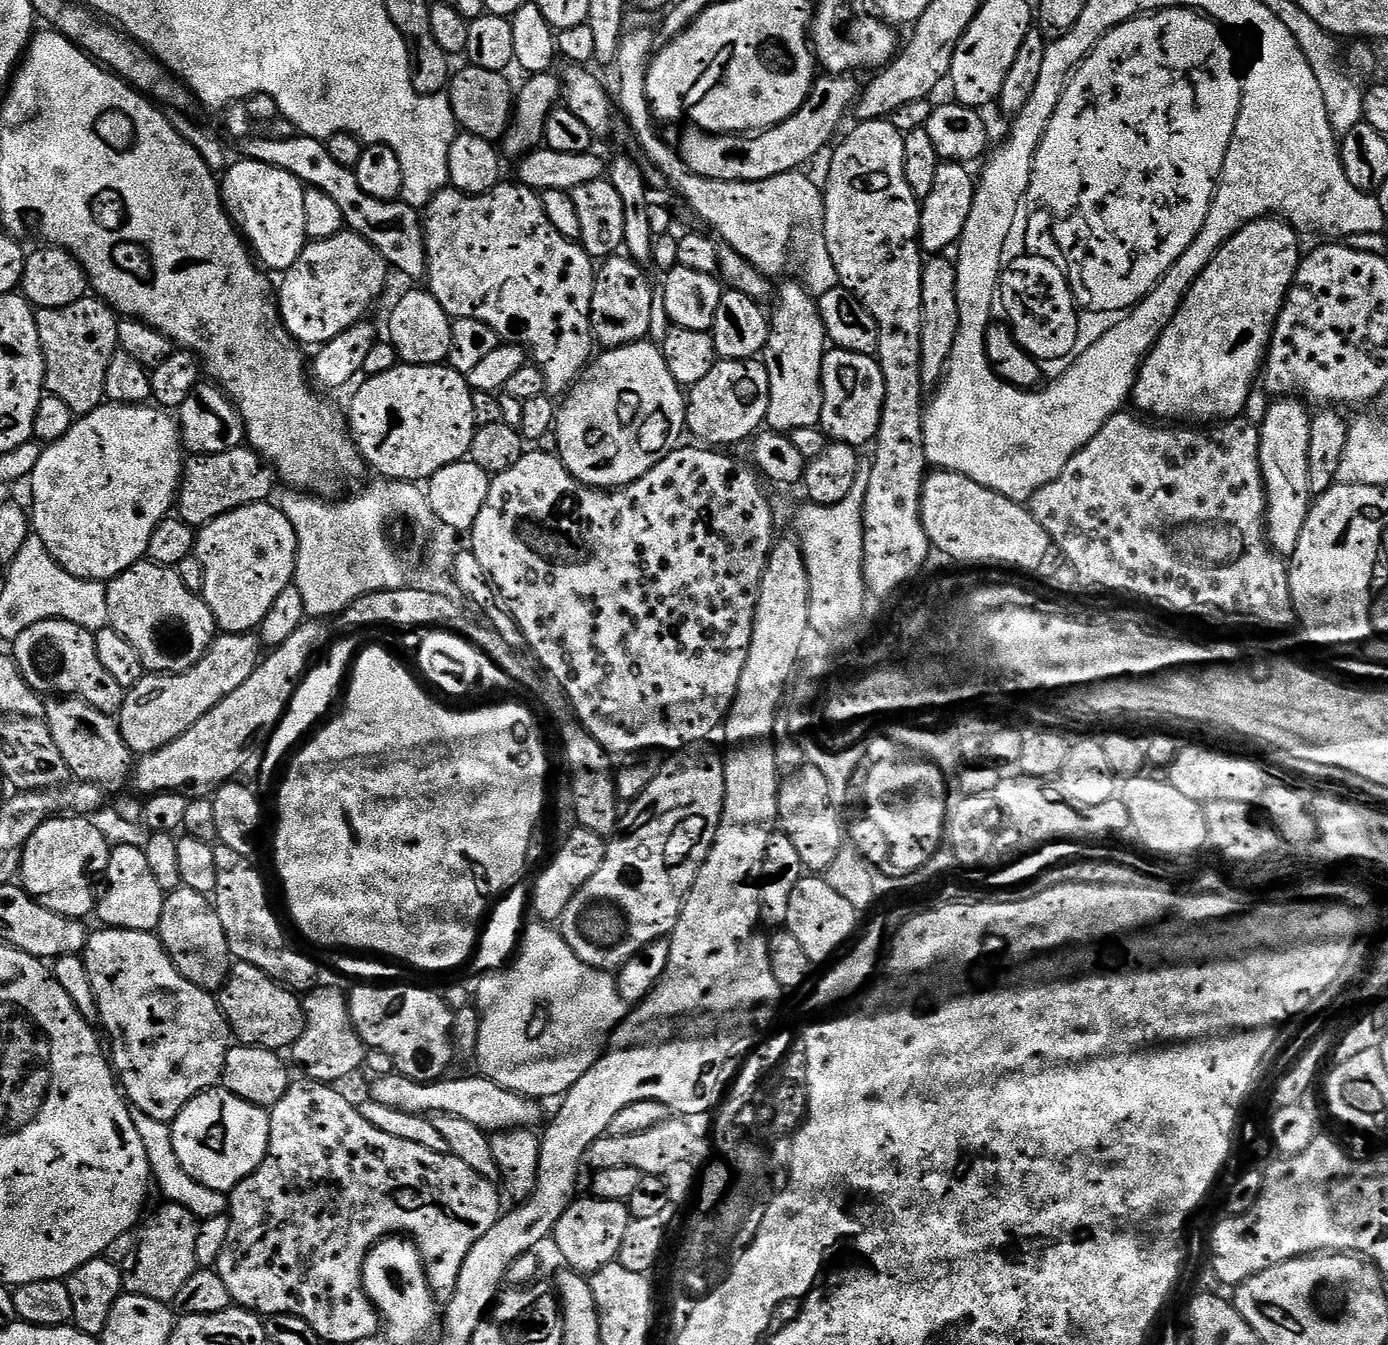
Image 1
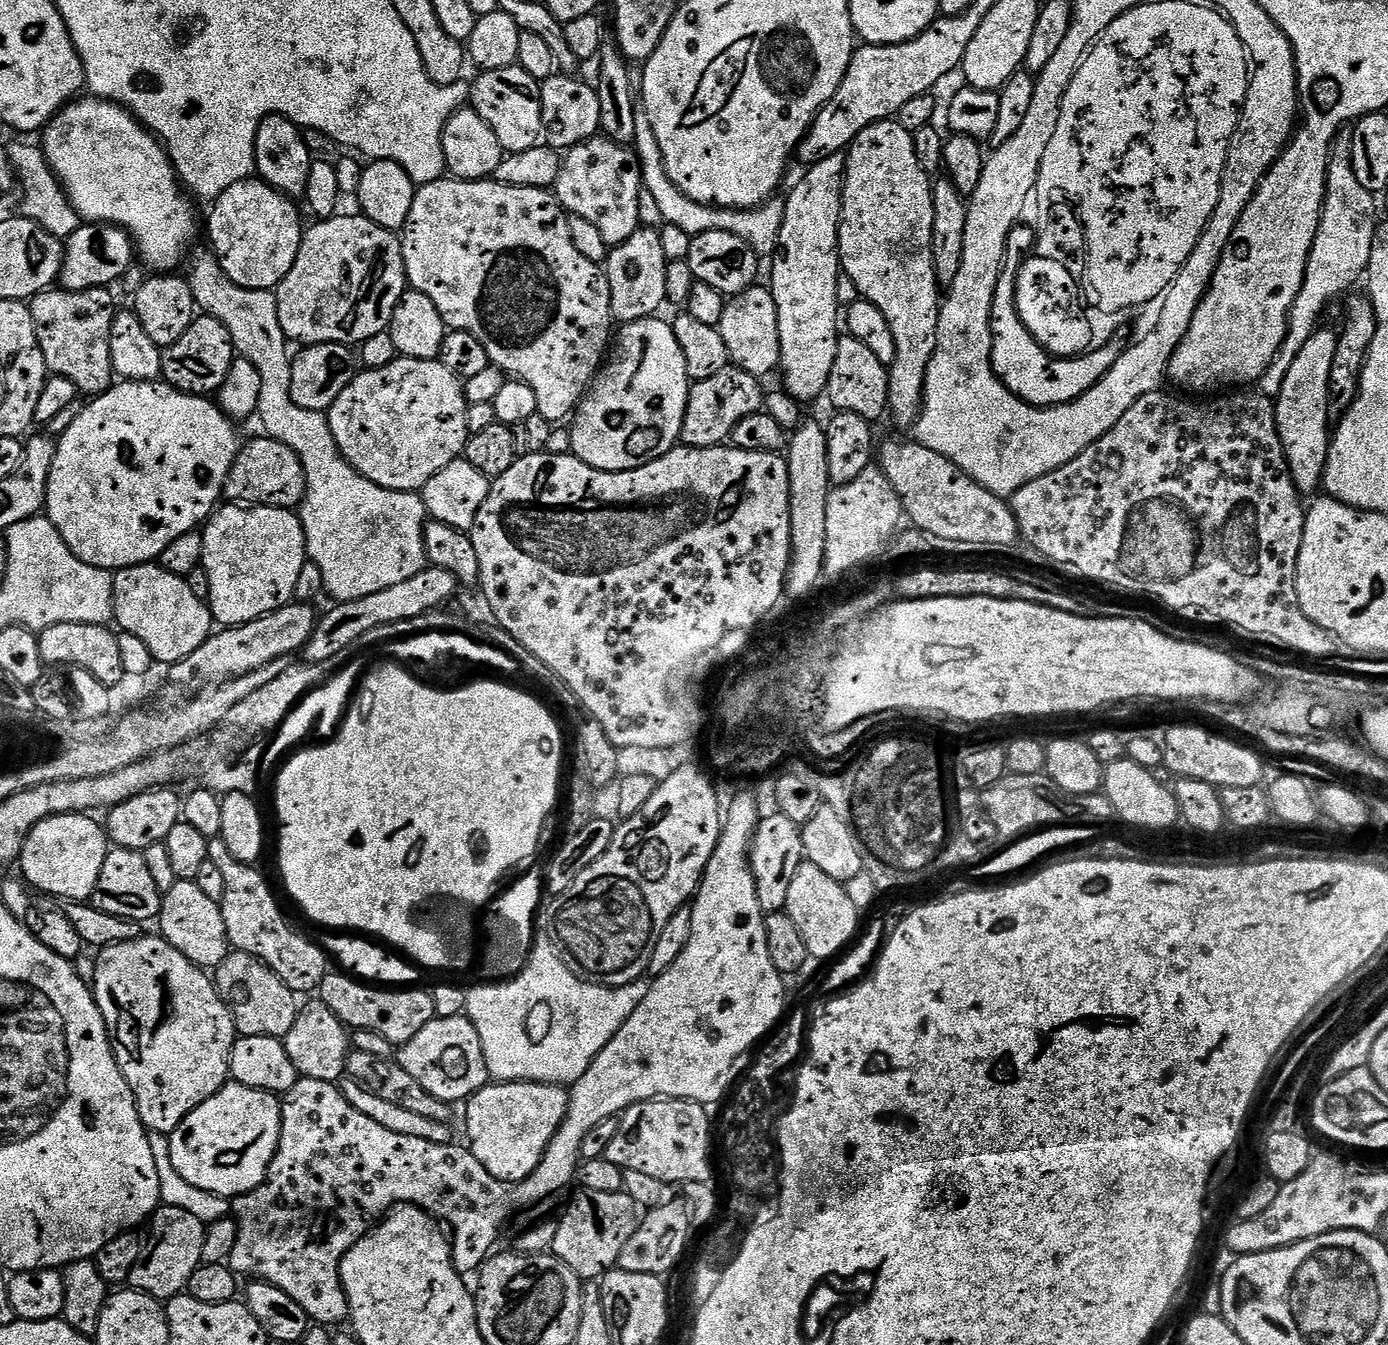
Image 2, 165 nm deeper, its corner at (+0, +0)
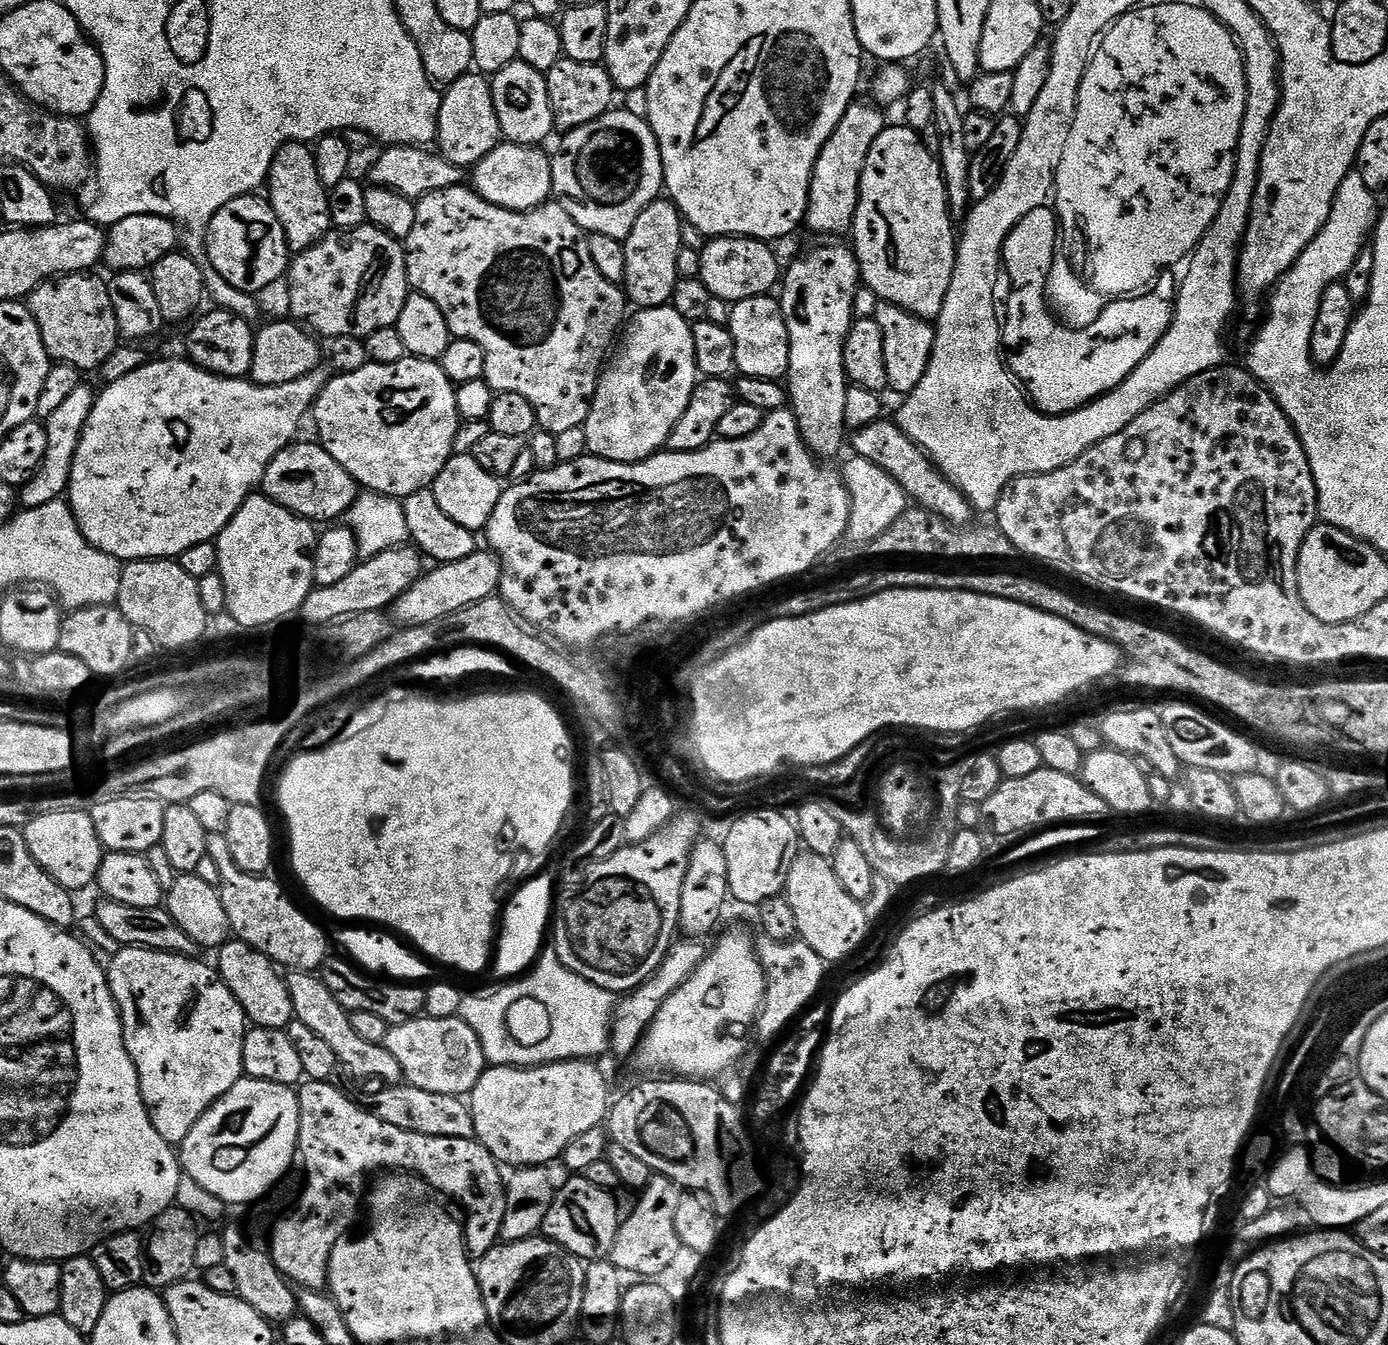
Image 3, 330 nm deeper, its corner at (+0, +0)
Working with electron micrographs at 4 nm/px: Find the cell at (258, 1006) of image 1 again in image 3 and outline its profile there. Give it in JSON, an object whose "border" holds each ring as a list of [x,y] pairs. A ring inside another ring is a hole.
{"border":[[[235,938],[223,944],[217,956],[220,957],[214,960],[215,967],[230,994],[234,994],[238,1006],[242,1006],[247,1023],[257,1028],[287,1029],[294,1017],[288,981],[282,975],[281,969],[270,958],[266,958],[266,954]]]}

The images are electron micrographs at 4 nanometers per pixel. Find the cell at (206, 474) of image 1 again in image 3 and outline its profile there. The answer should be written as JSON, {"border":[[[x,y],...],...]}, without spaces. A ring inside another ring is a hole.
{"border":[[[293,442],[282,449],[272,459],[270,466],[266,466],[266,474],[262,481],[263,495],[268,496],[278,506],[290,510],[294,515],[301,516],[304,520],[321,522],[336,522],[345,515],[358,495],[356,479],[324,449],[323,444],[300,444]]]}

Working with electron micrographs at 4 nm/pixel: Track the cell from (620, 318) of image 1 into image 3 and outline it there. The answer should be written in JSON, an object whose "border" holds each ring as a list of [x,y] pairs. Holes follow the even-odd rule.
{"border":[[[667,198],[650,202],[650,206],[646,206],[642,214],[638,214],[634,230],[630,230],[630,234],[622,242],[626,254],[626,278],[622,288],[627,299],[637,304],[637,309],[662,308],[671,301],[678,281],[676,267],[682,247],[683,229],[680,211]]]}

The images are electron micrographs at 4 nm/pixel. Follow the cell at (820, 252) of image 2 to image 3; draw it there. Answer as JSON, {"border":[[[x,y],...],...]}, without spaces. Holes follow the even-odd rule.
{"border":[[[853,102],[848,107],[846,114],[842,118],[842,122],[838,122],[834,134],[830,134],[826,146],[822,146],[822,154],[818,154],[818,162],[812,171],[812,181],[810,182],[810,190],[808,191],[806,228],[809,228],[812,232],[817,232],[820,236],[824,236],[820,238],[840,238],[843,237],[840,236],[843,232],[844,235],[851,233],[852,215],[856,213],[856,207],[858,206],[862,170],[866,166],[866,154],[870,154],[870,146],[874,146],[874,138],[878,138],[878,134],[882,134],[882,130],[886,126],[886,120],[884,120],[883,114],[880,113],[883,111],[875,103],[860,103]]]}

